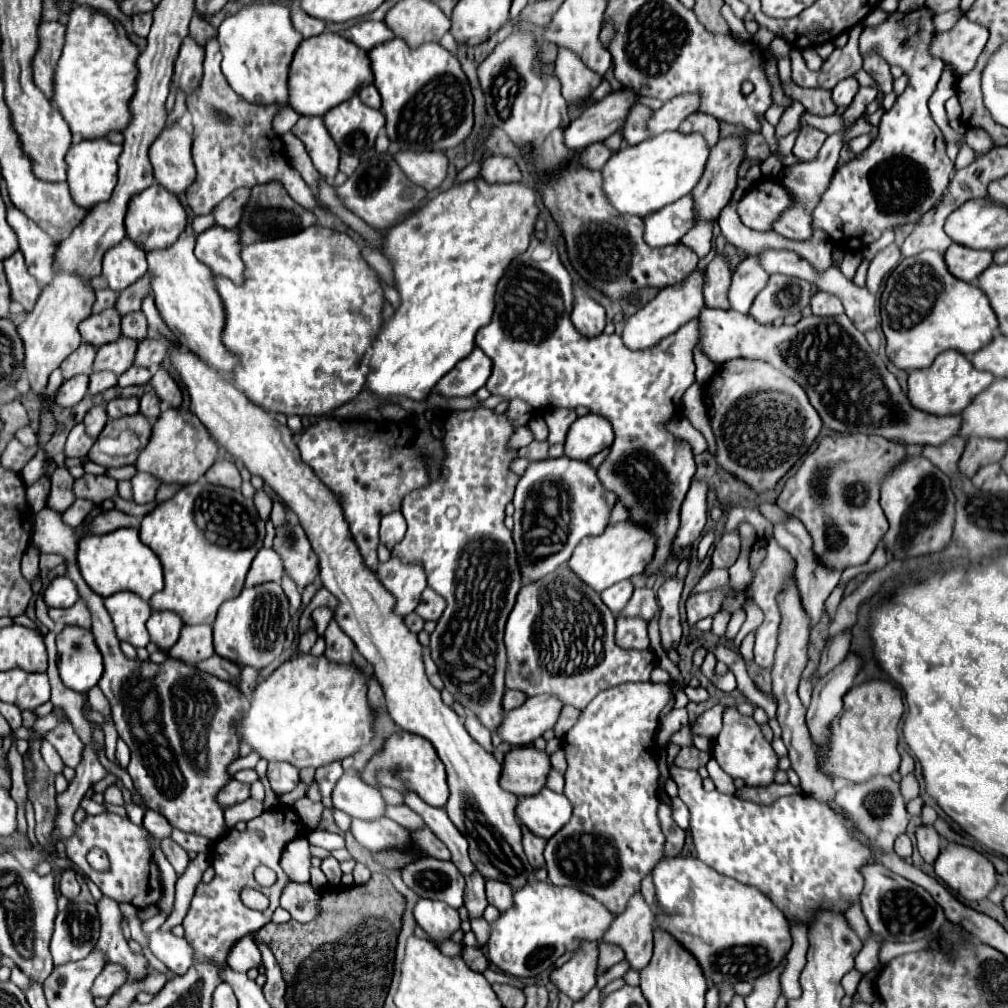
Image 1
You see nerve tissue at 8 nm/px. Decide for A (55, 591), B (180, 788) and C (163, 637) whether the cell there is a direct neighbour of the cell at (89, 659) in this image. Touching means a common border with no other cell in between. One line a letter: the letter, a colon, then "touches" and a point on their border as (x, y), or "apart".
A: apart
B: touches (100, 653)
C: apart

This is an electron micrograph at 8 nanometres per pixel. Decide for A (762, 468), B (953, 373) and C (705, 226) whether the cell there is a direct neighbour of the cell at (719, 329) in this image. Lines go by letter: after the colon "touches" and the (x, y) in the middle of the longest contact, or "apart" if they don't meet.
A: touches (786, 375)
B: touches (926, 411)
C: apart

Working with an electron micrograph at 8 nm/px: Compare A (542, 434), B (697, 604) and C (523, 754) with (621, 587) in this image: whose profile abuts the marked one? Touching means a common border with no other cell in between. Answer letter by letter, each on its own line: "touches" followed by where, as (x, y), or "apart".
A: apart
B: apart
C: apart

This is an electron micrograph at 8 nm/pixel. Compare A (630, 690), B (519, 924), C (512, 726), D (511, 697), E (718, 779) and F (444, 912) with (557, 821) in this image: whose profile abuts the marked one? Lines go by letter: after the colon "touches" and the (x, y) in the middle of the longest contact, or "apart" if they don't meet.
A: touches (570, 816)
B: apart
C: apart
D: apart
E: apart
F: apart

